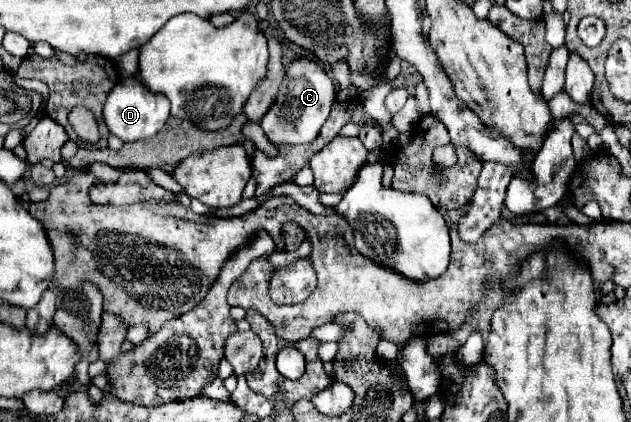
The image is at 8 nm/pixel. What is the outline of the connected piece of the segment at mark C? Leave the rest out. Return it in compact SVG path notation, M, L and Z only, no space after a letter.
M309 58L295 60L287 68L283 88L279 88L275 104L271 106L267 116L263 116L261 128L267 134L267 138L275 144L309 144L317 138L335 100L337 88L331 76L325 72L325 68L321 68L319 62Z

